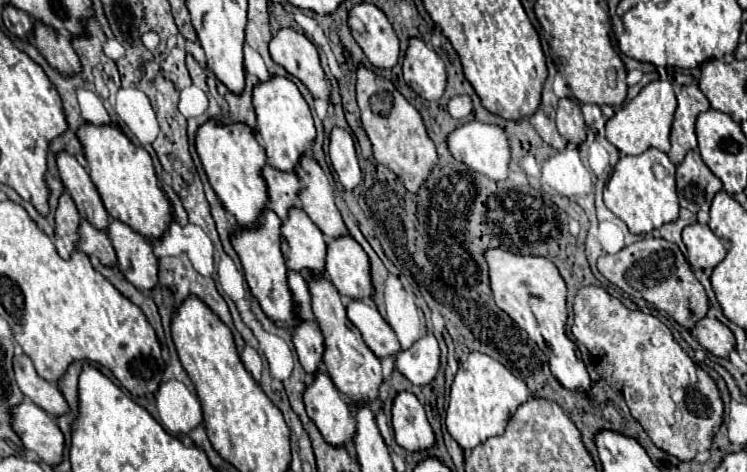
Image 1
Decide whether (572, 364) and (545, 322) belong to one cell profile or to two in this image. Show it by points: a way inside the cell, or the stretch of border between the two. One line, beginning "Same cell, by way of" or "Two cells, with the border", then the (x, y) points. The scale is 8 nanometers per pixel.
Same cell, by way of (557, 344)

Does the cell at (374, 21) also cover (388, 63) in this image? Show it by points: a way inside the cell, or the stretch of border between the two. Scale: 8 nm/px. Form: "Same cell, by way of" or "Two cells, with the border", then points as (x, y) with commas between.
Same cell, by way of (380, 37)

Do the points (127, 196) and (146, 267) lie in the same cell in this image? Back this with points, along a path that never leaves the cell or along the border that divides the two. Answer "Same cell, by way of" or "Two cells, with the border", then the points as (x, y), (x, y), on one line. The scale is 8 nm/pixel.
Two cells, with the border (110, 217), (122, 220), (132, 229), (135, 229), (135, 232), (142, 234), (145, 238), (152, 241)

